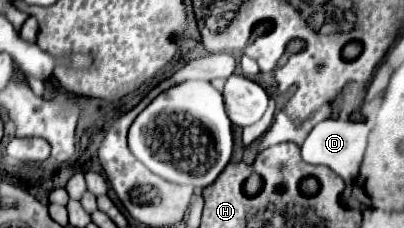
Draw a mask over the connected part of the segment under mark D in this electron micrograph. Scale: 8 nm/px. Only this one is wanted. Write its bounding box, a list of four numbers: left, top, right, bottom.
[301,118,369,178]

